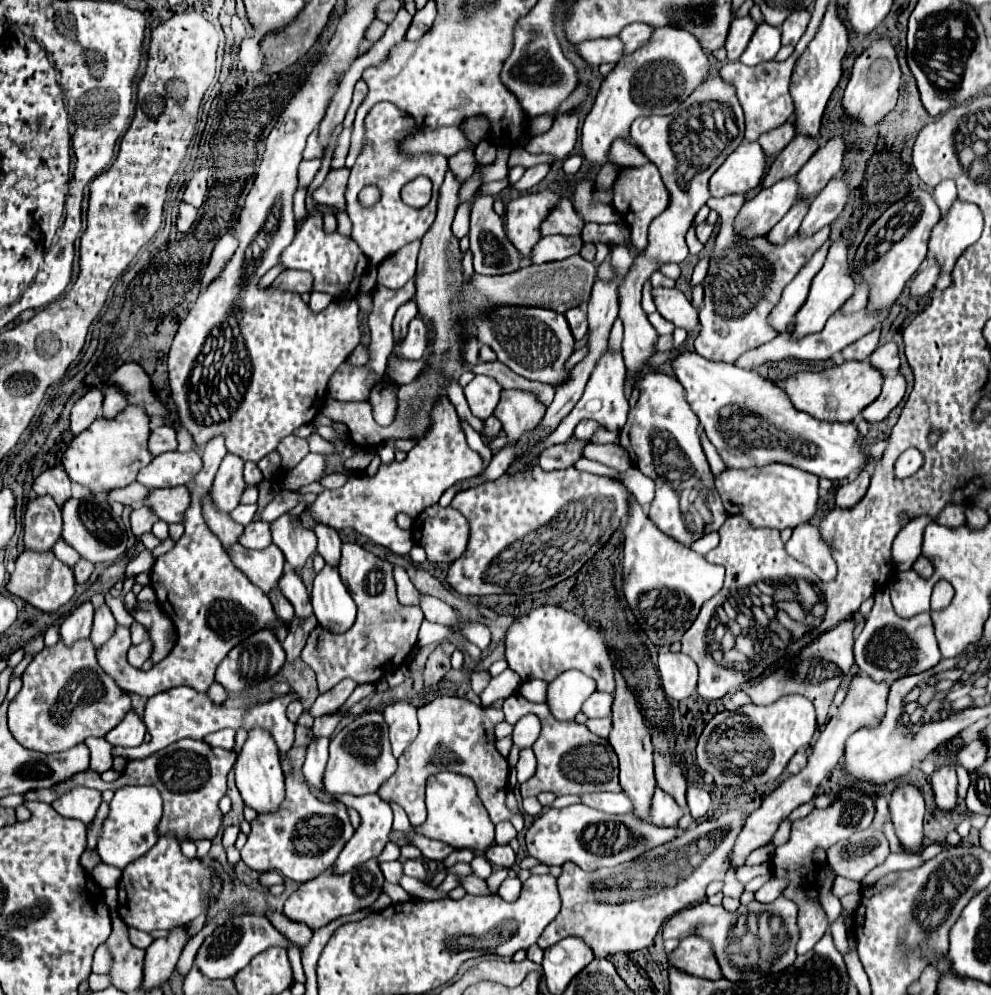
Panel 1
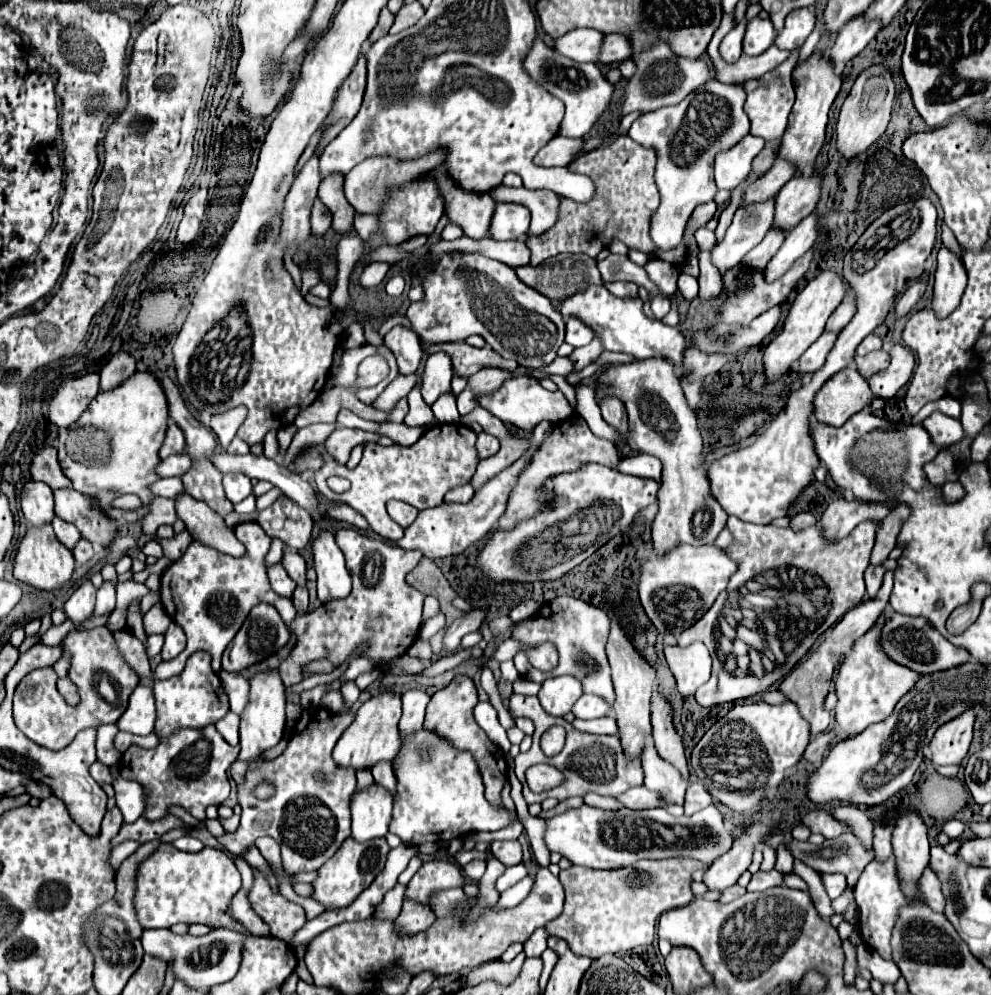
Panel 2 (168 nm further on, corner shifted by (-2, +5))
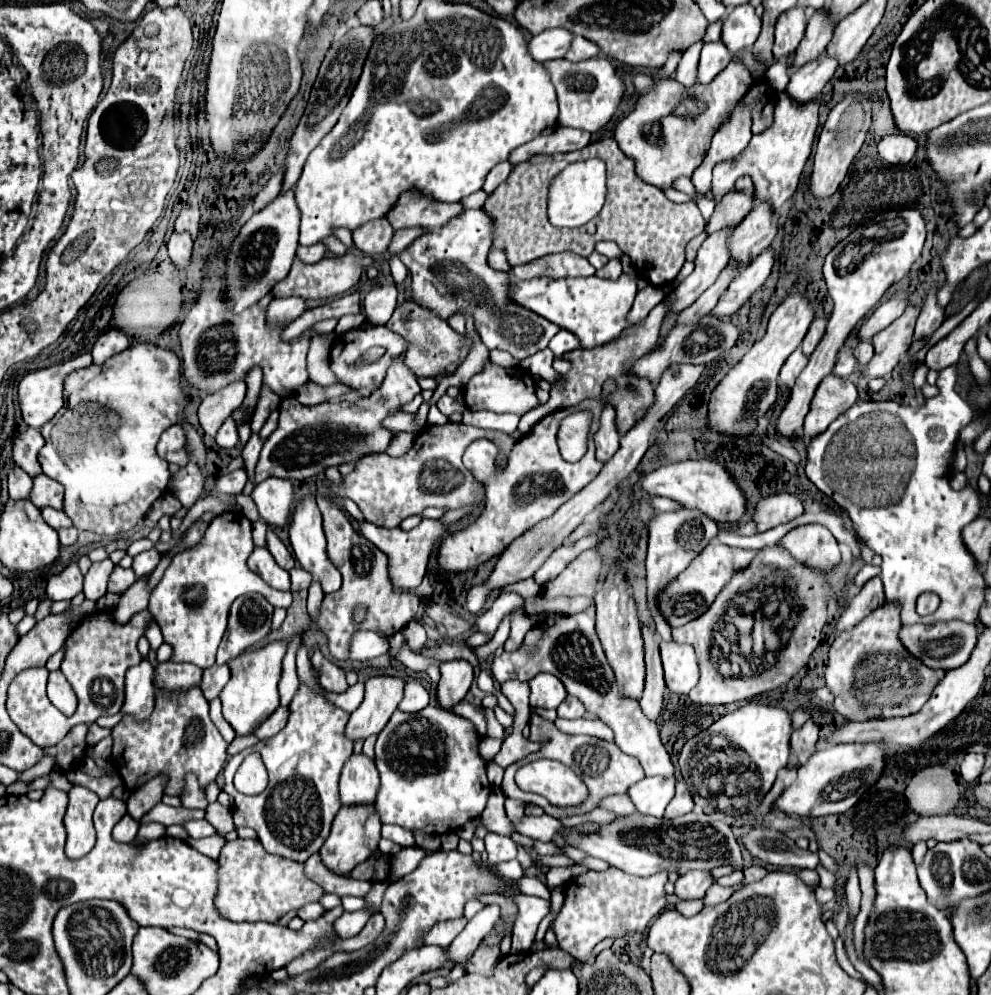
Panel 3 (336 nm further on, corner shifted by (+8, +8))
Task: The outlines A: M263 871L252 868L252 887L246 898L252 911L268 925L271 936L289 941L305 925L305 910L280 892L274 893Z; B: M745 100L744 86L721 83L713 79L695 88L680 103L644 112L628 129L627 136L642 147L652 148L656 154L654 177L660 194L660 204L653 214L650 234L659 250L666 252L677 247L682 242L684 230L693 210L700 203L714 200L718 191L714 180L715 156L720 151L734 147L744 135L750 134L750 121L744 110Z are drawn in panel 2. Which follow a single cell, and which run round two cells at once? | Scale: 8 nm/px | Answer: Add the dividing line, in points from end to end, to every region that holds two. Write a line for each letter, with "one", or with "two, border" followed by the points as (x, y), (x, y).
A: one
B: one

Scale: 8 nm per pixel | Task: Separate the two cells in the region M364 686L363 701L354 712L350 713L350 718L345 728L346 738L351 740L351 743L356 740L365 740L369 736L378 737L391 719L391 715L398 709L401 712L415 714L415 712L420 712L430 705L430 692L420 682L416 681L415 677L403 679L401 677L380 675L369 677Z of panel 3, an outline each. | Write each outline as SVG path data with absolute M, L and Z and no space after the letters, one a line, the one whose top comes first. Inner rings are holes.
M386 675L369 677L364 684L363 701L350 713L346 724L346 738L351 740L351 743L380 735L391 715L398 710L406 681L407 679L401 677Z
M415 677L407 678L404 686L404 695L401 702L399 702L398 709L401 712L410 714L420 712L430 705L429 693L420 682L416 681Z

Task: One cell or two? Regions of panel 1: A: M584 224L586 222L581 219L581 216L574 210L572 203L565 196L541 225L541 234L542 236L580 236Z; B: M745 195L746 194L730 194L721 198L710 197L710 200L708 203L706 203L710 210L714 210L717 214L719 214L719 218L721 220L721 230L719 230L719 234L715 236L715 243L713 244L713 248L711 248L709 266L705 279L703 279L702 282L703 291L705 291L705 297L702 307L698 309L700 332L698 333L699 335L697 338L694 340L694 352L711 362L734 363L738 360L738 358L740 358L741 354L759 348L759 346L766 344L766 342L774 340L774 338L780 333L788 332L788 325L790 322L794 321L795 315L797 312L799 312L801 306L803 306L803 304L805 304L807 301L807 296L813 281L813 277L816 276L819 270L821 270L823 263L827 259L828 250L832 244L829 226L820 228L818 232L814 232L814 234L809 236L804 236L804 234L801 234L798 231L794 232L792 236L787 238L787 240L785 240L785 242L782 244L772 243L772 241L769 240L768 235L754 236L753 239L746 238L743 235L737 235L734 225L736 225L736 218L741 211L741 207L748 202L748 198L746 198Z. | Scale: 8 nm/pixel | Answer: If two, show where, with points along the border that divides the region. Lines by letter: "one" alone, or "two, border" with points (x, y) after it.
A: one
B: two, border (829, 237), (804, 262), (784, 287), (776, 306), (771, 311), (769, 320), (780, 332)

